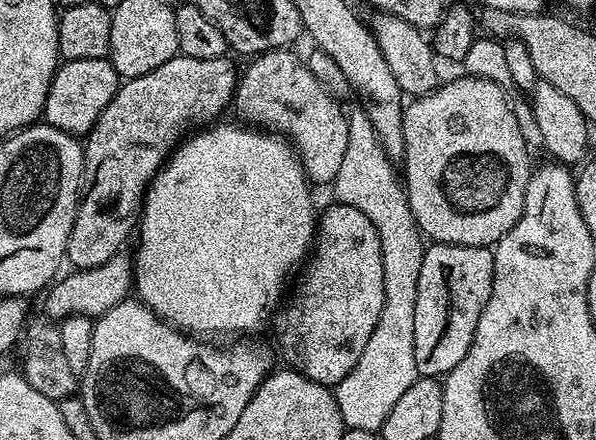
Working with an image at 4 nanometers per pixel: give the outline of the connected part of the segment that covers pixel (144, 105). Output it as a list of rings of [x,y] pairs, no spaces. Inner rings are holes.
[[[179,54],[166,61],[166,65],[158,65],[158,69],[150,69],[150,73],[142,73],[142,77],[125,79],[121,82],[110,105],[102,109],[102,117],[94,121],[94,125],[83,140],[82,194],[80,202],[76,205],[76,216],[74,225],[70,229],[66,256],[67,262],[69,264],[72,262],[71,266],[75,270],[98,269],[98,265],[106,265],[106,261],[110,261],[125,250],[124,242],[128,238],[129,240],[133,238],[134,228],[138,223],[138,209],[144,205],[144,193],[152,178],[164,166],[165,159],[185,138],[189,129],[196,129],[219,120],[220,114],[233,102],[238,86],[238,67],[235,67],[230,60],[231,58],[228,57],[199,59]]]

